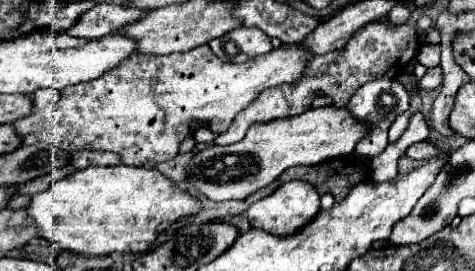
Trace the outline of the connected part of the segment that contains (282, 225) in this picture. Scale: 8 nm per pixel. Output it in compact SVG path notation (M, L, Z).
M291 180L283 186L279 186L271 196L267 196L267 198L255 202L253 206L249 206L249 210L247 210L249 224L253 228L261 228L261 230L265 230L269 234L277 234L277 236L293 234L301 226L305 226L319 212L319 198L321 198L319 192L309 182Z

